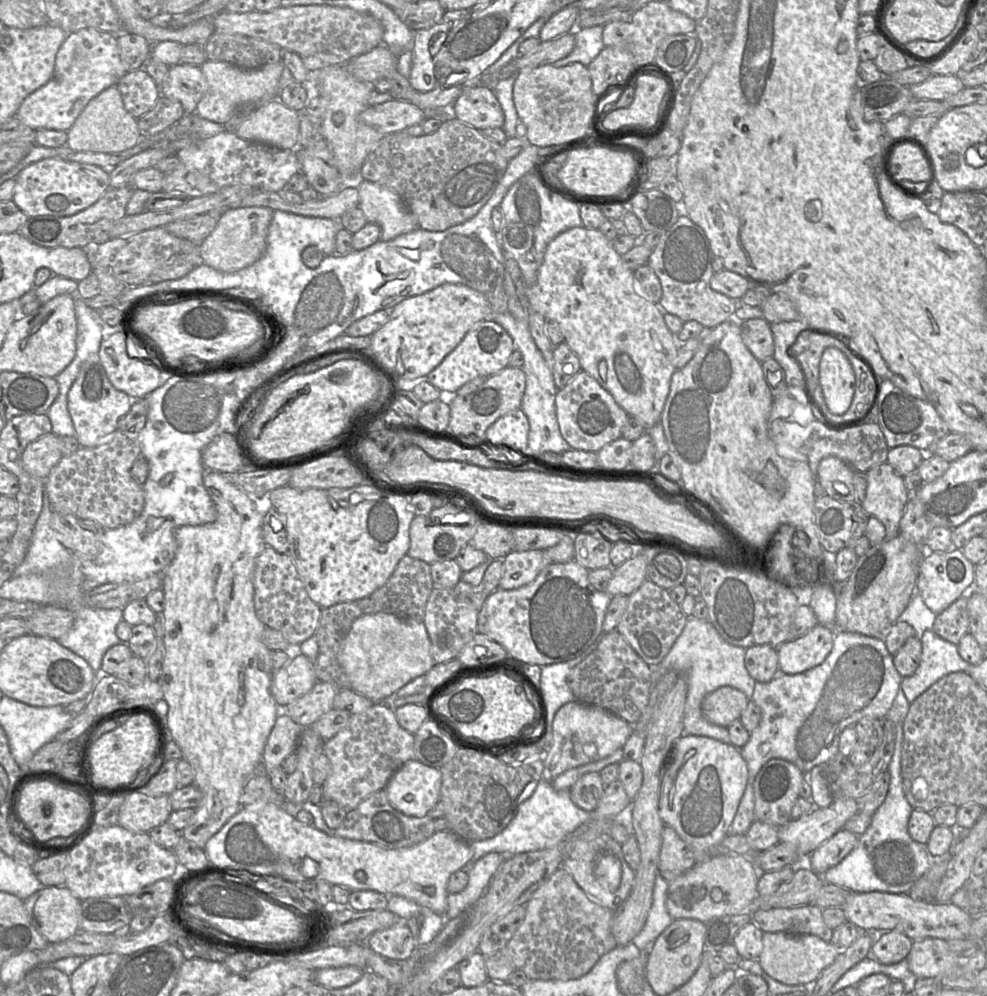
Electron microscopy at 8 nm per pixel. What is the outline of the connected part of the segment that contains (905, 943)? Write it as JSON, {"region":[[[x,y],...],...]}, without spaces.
{"region":[[[898,930],[878,933],[869,957],[882,964],[893,964],[905,959],[912,948],[913,940]]]}

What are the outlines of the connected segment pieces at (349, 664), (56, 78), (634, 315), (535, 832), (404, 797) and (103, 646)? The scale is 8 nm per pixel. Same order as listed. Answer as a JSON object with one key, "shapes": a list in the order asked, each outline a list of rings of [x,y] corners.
{"shapes":[[[[378,612],[358,617],[340,644],[337,655],[349,686],[375,704],[391,699],[411,680],[425,675],[435,664],[423,620]]],[[[93,27],[67,33],[57,52],[52,78],[24,99],[15,117],[34,130],[45,128],[68,131],[89,101],[106,88],[116,85],[127,72],[120,58],[116,34]]],[[[584,226],[571,228],[560,233],[548,244],[543,263],[538,270],[537,281],[532,286],[526,287],[526,295],[529,299],[531,311],[539,313],[546,320],[553,320],[559,323],[565,342],[577,354],[582,370],[594,377],[629,416],[639,419],[646,430],[649,430],[660,421],[670,391],[671,378],[677,370],[676,362],[679,343],[676,335],[669,330],[665,323],[664,313],[667,312],[663,312],[659,305],[642,298],[636,293],[634,289],[634,271],[624,265],[622,256],[613,247],[613,241],[609,241],[599,229],[587,229]]],[[[542,779],[533,794],[519,805],[513,820],[502,832],[492,838],[470,843],[474,855],[469,866],[489,853],[512,856],[555,847],[589,819],[591,813],[578,807],[570,798],[569,791],[558,791],[552,782]]],[[[413,759],[390,778],[384,790],[393,808],[408,816],[424,817],[440,801],[442,773]]],[[[69,585],[69,589],[58,595],[54,604],[66,608],[74,614],[74,623],[71,629],[62,635],[57,641],[65,648],[82,657],[93,671],[100,673],[101,662],[105,652],[114,645],[121,643],[116,635],[116,627],[123,620],[122,609],[100,609],[85,605],[83,599],[84,591],[76,586]]]]}

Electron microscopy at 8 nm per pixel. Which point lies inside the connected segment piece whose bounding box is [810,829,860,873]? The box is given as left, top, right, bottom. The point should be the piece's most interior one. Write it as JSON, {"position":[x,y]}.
{"position":[835,849]}

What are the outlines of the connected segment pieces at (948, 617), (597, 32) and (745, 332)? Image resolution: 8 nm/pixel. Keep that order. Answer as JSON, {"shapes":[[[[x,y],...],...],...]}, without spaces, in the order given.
{"shapes":[[[[966,594],[937,615],[932,630],[942,639],[955,645],[969,633]]],[[[598,25],[589,28],[577,28],[575,33],[575,47],[565,58],[554,62],[556,68],[572,63],[581,63],[588,66],[605,47],[602,40],[604,26]]],[[[765,318],[741,322],[741,336],[745,346],[760,362],[774,355],[774,338],[771,324]]]]}

